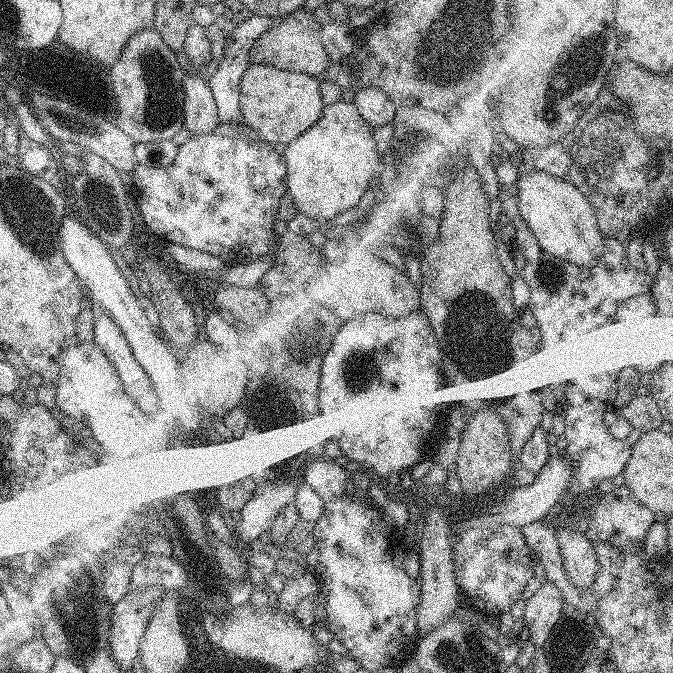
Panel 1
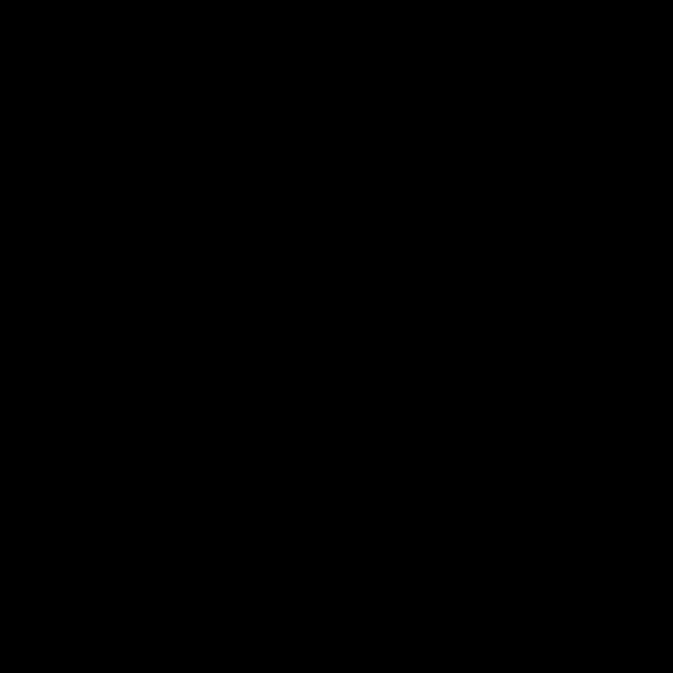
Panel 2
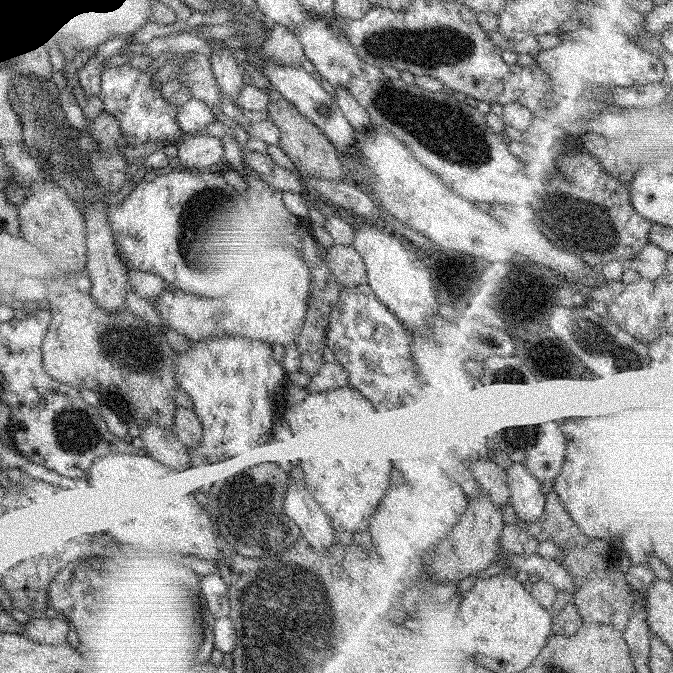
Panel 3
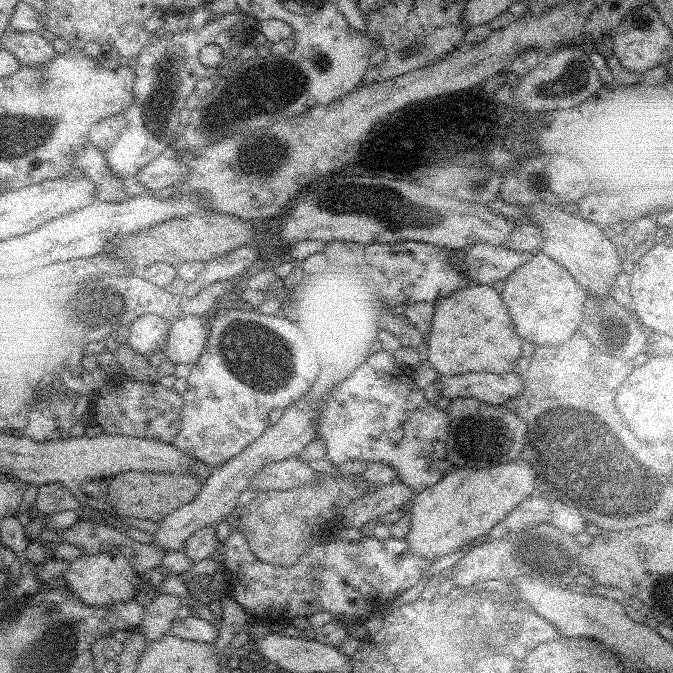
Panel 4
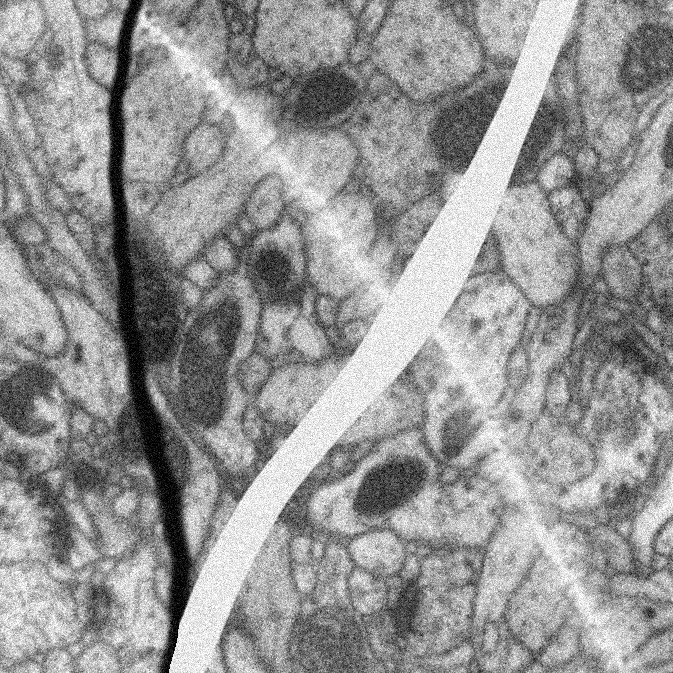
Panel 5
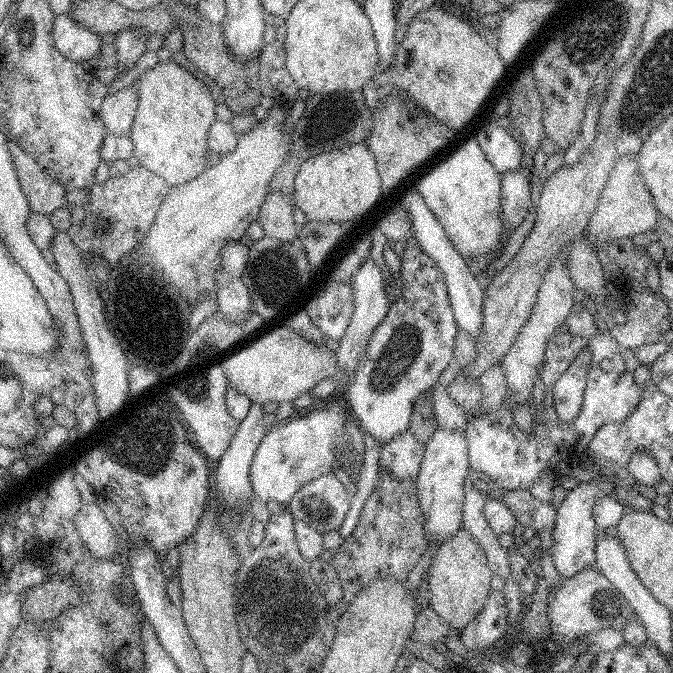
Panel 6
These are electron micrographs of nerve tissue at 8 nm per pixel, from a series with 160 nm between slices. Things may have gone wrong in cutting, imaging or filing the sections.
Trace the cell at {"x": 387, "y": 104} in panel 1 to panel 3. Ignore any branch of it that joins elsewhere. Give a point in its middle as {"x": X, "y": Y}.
{"x": 310, "y": 520}

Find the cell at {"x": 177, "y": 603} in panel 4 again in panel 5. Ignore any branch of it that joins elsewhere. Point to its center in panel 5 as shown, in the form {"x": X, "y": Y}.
{"x": 618, "y": 552}

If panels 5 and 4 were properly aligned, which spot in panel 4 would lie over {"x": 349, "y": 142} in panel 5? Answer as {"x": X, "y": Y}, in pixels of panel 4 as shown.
{"x": 563, "y": 337}

